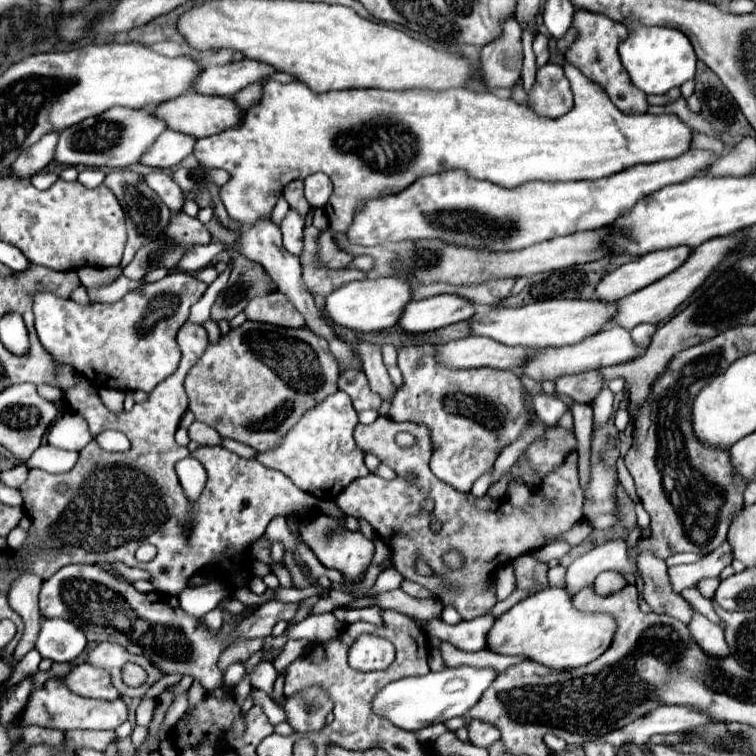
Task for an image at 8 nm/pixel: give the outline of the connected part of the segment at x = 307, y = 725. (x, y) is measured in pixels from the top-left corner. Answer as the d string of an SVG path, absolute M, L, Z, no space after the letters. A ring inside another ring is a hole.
M309 686L285 698L283 710L287 714L287 722L297 732L313 732L325 726L325 718L333 710L333 702L321 686Z

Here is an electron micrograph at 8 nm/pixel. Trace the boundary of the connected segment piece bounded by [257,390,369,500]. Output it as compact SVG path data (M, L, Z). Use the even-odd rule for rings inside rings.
M337 390L319 406L313 406L303 418L281 438L279 446L257 454L257 462L267 468L283 472L295 486L317 498L335 500L341 494L341 486L347 488L355 478L367 476L369 470L363 464L363 452L353 440L357 426L357 412L351 406L351 398Z

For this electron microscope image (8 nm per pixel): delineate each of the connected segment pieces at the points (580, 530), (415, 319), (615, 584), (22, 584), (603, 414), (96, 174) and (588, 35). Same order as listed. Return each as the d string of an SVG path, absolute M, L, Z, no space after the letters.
M581 520L581 522L577 522L567 534L561 534L559 538L551 538L551 540L553 540L553 542L555 542L555 540L565 540L567 544L575 546L575 544L581 544L589 534L591 534L591 526L589 526L585 520Z
M441 294L427 300L409 302L403 308L397 326L405 334L425 334L461 320L469 320L473 312L475 306L471 302L453 294Z
M601 572L593 582L593 588L599 596L607 596L609 592L611 594L619 592L623 586L627 586L627 582L617 572Z
M23 572L19 574L19 578L15 578L15 582L9 588L9 606L23 618L25 630L23 636L15 648L15 654L11 656L11 666L15 668L15 664L35 646L37 634L39 634L39 622L41 622L41 614L39 614L39 606L37 606L37 596L41 590L43 580L35 574Z
M603 390L591 403L593 409L593 428L605 426L607 420L611 418L613 412L613 392L611 390Z
M85 168L79 172L79 182L87 188L97 188L105 178L103 170L95 170L95 168Z
M577 10L573 14L573 26L577 28L577 40L571 44L571 48L565 52L565 60L573 66L577 66L589 80L595 80L611 102L623 112L623 114L643 114L647 112L647 96L639 92L631 82L621 66L619 54L617 54L617 44L627 36L627 28L621 22L615 22L603 14L593 14L587 10Z

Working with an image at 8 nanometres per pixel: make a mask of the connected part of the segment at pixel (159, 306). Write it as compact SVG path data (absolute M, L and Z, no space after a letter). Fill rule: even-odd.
M171 272L153 284L141 284L137 290L125 294L113 304L77 304L71 298L59 298L51 292L41 292L35 296L35 330L43 348L51 354L57 366L71 366L77 374L87 378L95 386L115 388L121 392L143 390L151 392L159 382L169 378L171 372L179 368L179 346L175 342L177 330L189 318L191 306L203 296L207 286L193 274Z

